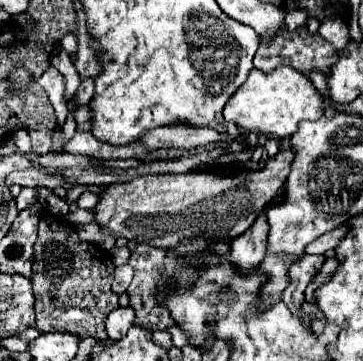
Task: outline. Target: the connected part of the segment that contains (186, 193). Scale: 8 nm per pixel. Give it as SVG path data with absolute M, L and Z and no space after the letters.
M293 149L280 151L270 157L263 170L239 176L219 176L213 172L187 172L187 174L159 174L159 176L137 176L129 182L115 182L103 188L99 194L99 202L95 206L95 222L103 228L103 234L111 234L115 238L133 240L137 244L147 244L155 248L173 248L183 238L195 238L199 234L215 234L215 236L241 236L261 214L261 210L277 196L277 190L285 184L291 169L295 153Z

